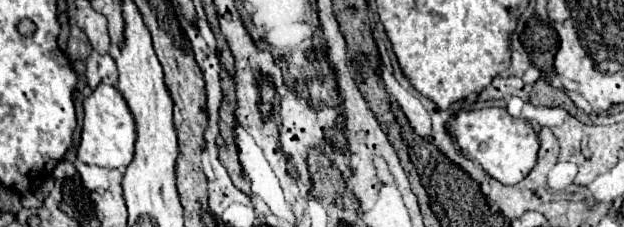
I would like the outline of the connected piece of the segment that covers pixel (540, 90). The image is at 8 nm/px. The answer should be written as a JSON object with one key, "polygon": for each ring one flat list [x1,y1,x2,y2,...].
{"polygon":[[537,80,537,82,533,84,529,102,531,102,533,106,549,106,549,108,551,108,551,106,559,106,559,108,565,108,571,116,579,118,581,122,585,122,585,124,591,122,591,118,589,118,581,108,577,108,577,106,573,104,573,100,571,100,563,90,553,88,553,86,551,86,549,82,545,82,545,80]]}

